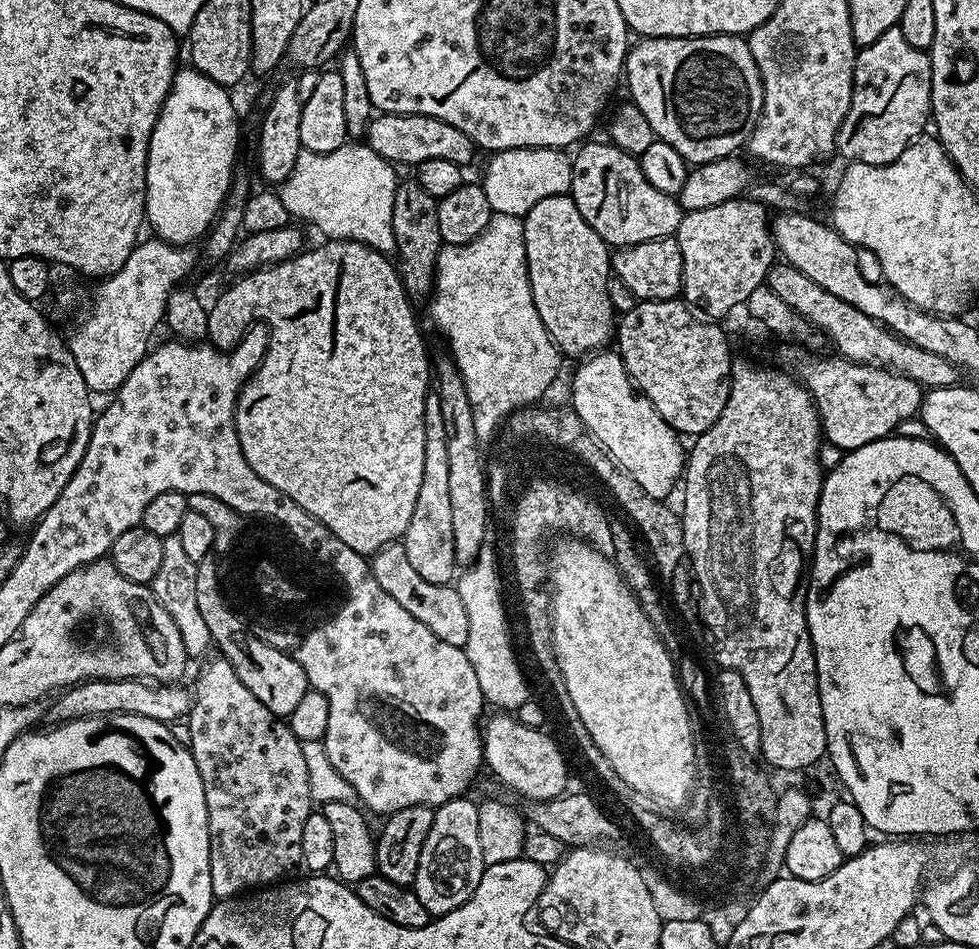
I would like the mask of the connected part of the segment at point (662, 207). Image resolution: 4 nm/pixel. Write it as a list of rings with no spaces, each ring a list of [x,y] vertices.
[[[584,142],[575,149],[572,161],[572,188],[570,195],[578,206],[578,214],[586,218],[586,222],[597,232],[604,243],[613,249],[628,248],[636,243],[650,242],[652,239],[675,237],[682,209],[679,199],[670,194],[662,194],[662,190],[654,190],[650,182],[646,182],[646,174],[642,174],[639,159],[633,153],[622,150],[616,144],[588,144]]]

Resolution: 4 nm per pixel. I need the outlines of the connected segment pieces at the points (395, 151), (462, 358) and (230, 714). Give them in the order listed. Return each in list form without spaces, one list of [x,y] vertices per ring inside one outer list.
[[[377,115],[368,124],[366,143],[378,154],[382,154],[382,158],[386,158],[393,166],[401,166],[400,164],[418,166],[434,158],[446,158],[446,162],[467,166],[472,160],[472,155],[477,155],[478,152],[470,137],[462,134],[458,126],[447,124],[433,116]]]
[[[510,214],[493,215],[488,228],[465,244],[444,244],[436,259],[436,282],[432,286],[430,301],[432,300],[432,320],[436,328],[448,339],[448,348],[451,359],[456,362],[456,369],[462,374],[462,382],[466,388],[466,398],[470,400],[470,410],[474,412],[474,430],[481,442],[488,442],[492,435],[497,435],[498,429],[507,421],[513,411],[518,408],[527,408],[535,405],[536,399],[551,386],[560,372],[562,353],[555,342],[550,338],[542,318],[538,318],[538,310],[534,306],[534,298],[530,290],[528,277],[528,263],[526,262],[526,242],[524,241],[524,222],[519,216]]]
[[[213,655],[213,660],[205,659],[200,673],[196,676],[196,692],[191,693],[192,706],[188,710],[186,723],[190,728],[190,751],[198,766],[198,774],[202,778],[202,790],[206,794],[206,810],[208,811],[208,837],[210,838],[210,882],[212,895],[217,901],[230,900],[241,894],[251,893],[261,886],[272,886],[283,881],[287,872],[292,872],[302,864],[302,826],[306,818],[314,810],[314,801],[310,794],[310,778],[306,778],[306,757],[302,754],[302,743],[290,730],[289,725],[279,716],[275,716],[258,698],[254,698],[251,687],[238,674],[234,674],[234,666],[222,655]]]

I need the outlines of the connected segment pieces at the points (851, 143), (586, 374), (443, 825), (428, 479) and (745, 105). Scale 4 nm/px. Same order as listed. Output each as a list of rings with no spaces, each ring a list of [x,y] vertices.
[[[898,27],[886,30],[878,42],[863,45],[856,54],[850,110],[836,135],[836,152],[858,164],[894,162],[929,127],[932,110],[932,58],[927,51],[910,46]]]
[[[600,350],[587,358],[581,359],[572,376],[572,402],[570,408],[576,412],[578,418],[585,424],[588,433],[599,442],[606,451],[618,460],[630,472],[635,482],[638,482],[646,494],[658,501],[667,501],[672,487],[681,483],[686,463],[686,448],[680,445],[681,437],[654,410],[654,406],[641,394],[628,372],[619,351]]]
[[[462,795],[435,809],[434,826],[430,826],[430,834],[418,857],[414,891],[418,894],[418,902],[426,906],[432,918],[446,915],[448,911],[462,906],[482,881],[486,865],[482,858],[482,842],[478,842],[480,804],[468,799],[467,795]]]
[[[430,394],[424,407],[424,457],[422,458],[422,486],[418,486],[418,498],[414,502],[414,514],[410,514],[410,526],[404,532],[402,543],[414,570],[426,578],[426,582],[452,584],[458,572],[454,558],[454,530],[450,527],[450,474],[446,471],[446,422],[442,422],[442,406],[439,395]]]
[[[743,35],[649,36],[639,42],[629,47],[624,72],[631,103],[650,122],[653,137],[674,146],[692,166],[739,153],[752,136],[764,97],[760,71],[750,54],[747,39]]]

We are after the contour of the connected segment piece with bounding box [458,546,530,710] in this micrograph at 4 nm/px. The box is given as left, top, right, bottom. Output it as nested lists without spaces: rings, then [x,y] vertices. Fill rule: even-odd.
[[[485,546],[474,563],[459,573],[458,590],[462,594],[462,603],[466,605],[466,614],[470,614],[470,638],[466,638],[463,650],[470,658],[470,666],[474,666],[474,674],[478,674],[478,686],[482,686],[485,701],[489,705],[497,704],[500,710],[517,710],[530,699],[530,692],[528,680],[512,649],[508,616],[500,597],[500,572],[496,569],[496,556],[491,547]]]

